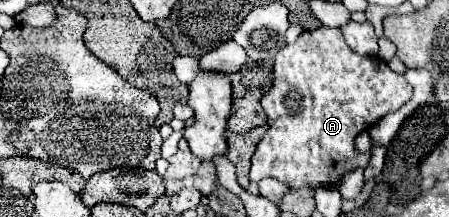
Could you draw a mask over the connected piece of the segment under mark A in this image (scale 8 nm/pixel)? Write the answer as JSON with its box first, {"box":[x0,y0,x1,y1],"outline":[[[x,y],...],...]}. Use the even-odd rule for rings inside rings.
{"box":[250,26,410,194],"outline":[[[320,26],[312,32],[302,32],[294,44],[284,46],[274,60],[274,84],[262,96],[262,108],[268,116],[268,130],[256,146],[250,166],[250,180],[276,178],[290,190],[302,186],[312,188],[312,194],[320,186],[336,186],[344,174],[366,168],[372,152],[358,152],[354,140],[360,132],[376,124],[384,114],[398,110],[410,100],[410,84],[400,74],[392,72],[388,64],[378,56],[360,56],[346,42],[340,28]]]}

